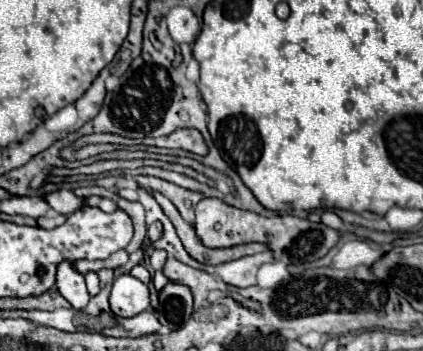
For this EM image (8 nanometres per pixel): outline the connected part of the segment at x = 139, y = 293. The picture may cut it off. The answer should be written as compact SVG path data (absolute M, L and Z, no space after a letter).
M132 275L116 277L110 293L112 313L118 317L132 317L150 307L148 287Z

